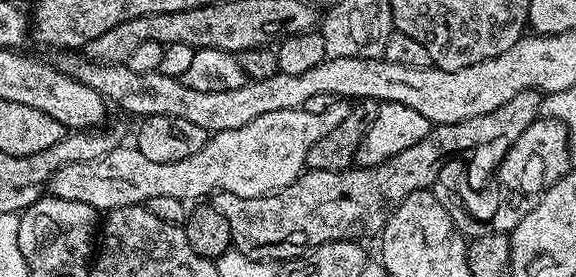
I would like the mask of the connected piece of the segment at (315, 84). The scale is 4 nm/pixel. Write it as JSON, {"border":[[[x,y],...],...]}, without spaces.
{"border":[[[359,56],[339,59],[323,58],[314,67],[298,75],[274,73],[265,78],[254,78],[242,87],[223,89],[219,93],[199,93],[181,82],[180,78],[161,75],[160,70],[151,73],[135,73],[127,65],[106,65],[100,61],[86,62],[84,82],[96,88],[113,104],[118,103],[136,117],[167,115],[174,121],[198,127],[207,133],[239,129],[263,113],[275,113],[279,109],[304,108],[312,95],[342,95],[345,99],[373,99],[383,103],[407,105],[423,113],[430,124],[453,123],[465,118],[485,114],[485,103],[493,108],[493,63],[479,61],[467,69],[441,71],[432,65],[408,67],[392,63],[385,58],[361,59]]]}

